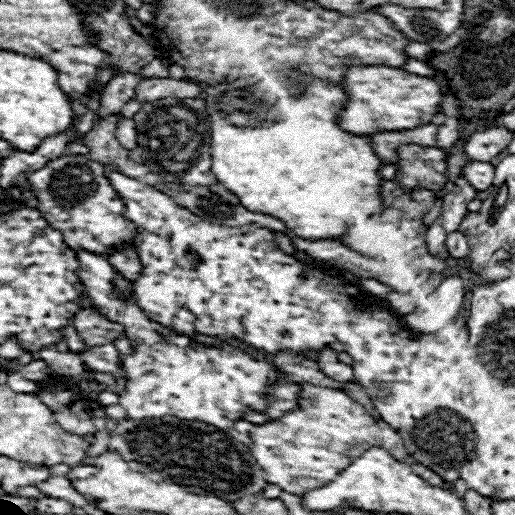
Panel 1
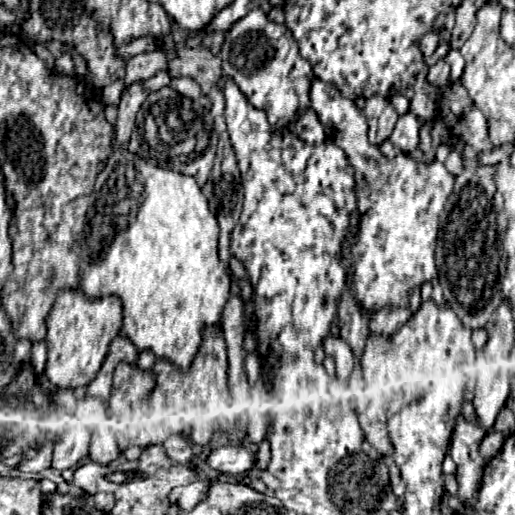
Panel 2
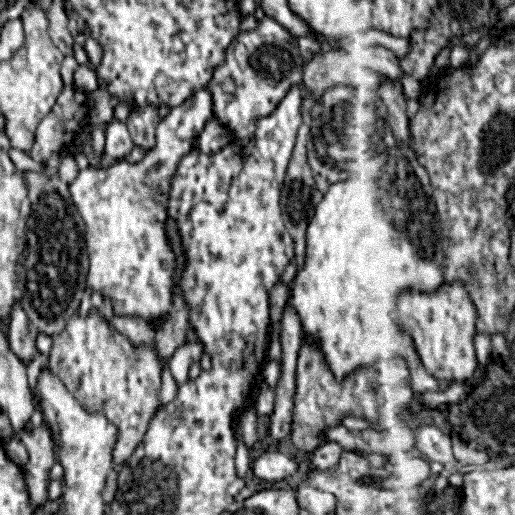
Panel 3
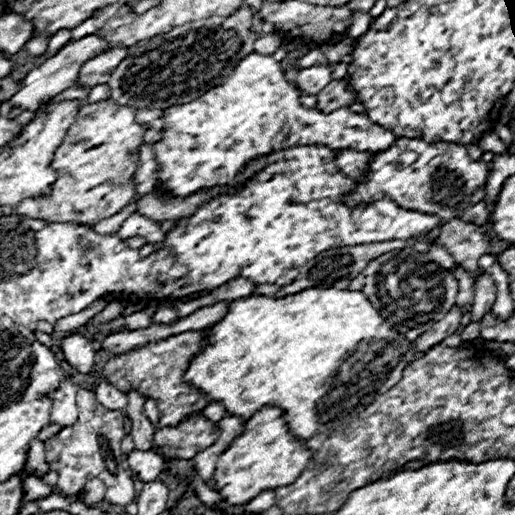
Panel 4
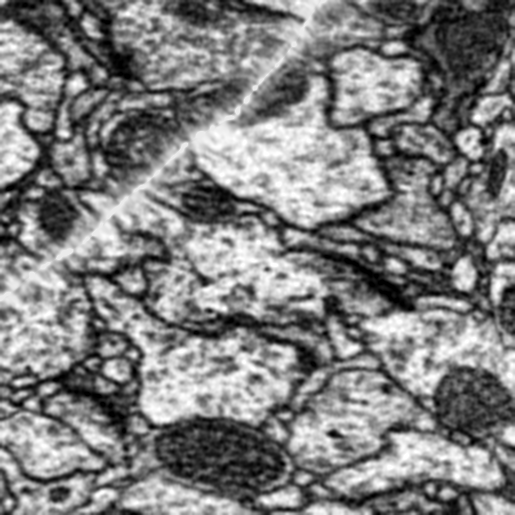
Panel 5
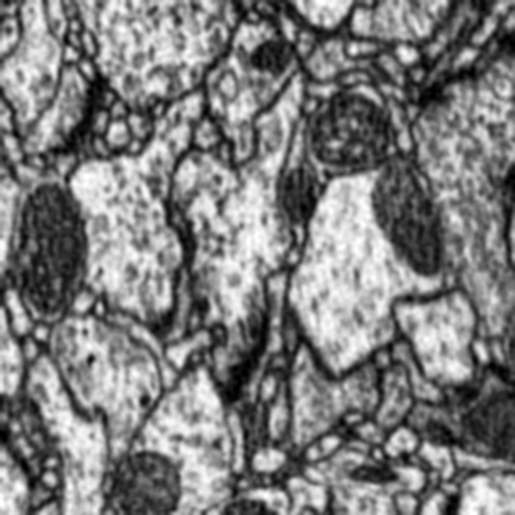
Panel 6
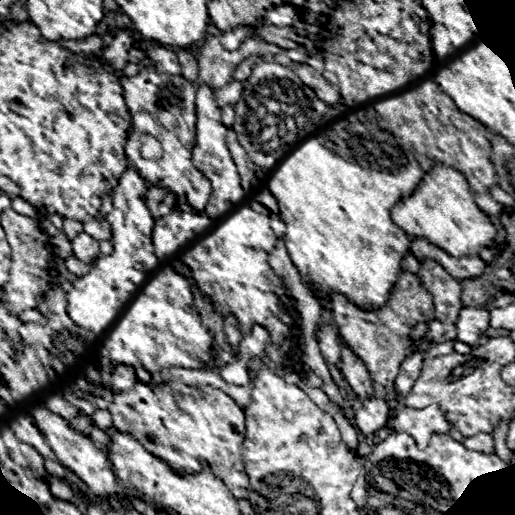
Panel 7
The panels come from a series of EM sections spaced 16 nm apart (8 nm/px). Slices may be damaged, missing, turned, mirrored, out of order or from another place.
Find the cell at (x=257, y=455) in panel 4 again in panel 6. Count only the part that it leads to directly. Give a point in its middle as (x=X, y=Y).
(x=441, y=330)

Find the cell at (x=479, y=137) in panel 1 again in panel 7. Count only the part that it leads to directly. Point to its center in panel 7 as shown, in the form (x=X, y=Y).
(x=512, y=317)

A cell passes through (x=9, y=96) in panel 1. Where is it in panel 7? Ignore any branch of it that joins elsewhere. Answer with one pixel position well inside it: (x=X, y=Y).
(x=167, y=1)

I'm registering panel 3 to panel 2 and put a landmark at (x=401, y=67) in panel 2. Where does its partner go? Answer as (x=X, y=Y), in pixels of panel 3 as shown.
(x=123, y=75)

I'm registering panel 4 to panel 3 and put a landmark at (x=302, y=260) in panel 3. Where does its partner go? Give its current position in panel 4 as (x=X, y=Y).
(x=279, y=295)

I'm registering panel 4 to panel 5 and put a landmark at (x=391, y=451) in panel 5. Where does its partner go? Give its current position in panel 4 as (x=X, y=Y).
(x=40, y=163)

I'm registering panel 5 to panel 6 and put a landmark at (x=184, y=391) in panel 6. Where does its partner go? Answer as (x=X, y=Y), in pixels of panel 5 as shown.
(x=382, y=347)

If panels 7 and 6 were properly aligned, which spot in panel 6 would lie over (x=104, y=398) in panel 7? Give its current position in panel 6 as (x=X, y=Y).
(x=54, y=313)

